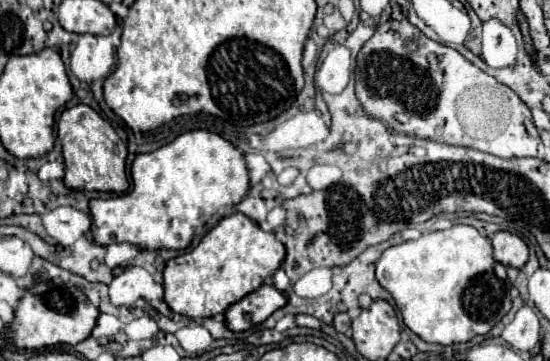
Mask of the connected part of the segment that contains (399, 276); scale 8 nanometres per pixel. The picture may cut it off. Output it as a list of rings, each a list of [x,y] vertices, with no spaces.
[[[452,225],[446,231],[426,233],[416,241],[404,241],[386,249],[376,263],[376,279],[392,295],[402,313],[402,321],[412,333],[426,343],[452,345],[466,343],[476,335],[486,335],[510,311],[510,287],[506,281],[496,277],[494,263],[492,243],[488,237],[480,235],[480,231],[470,225]]]

